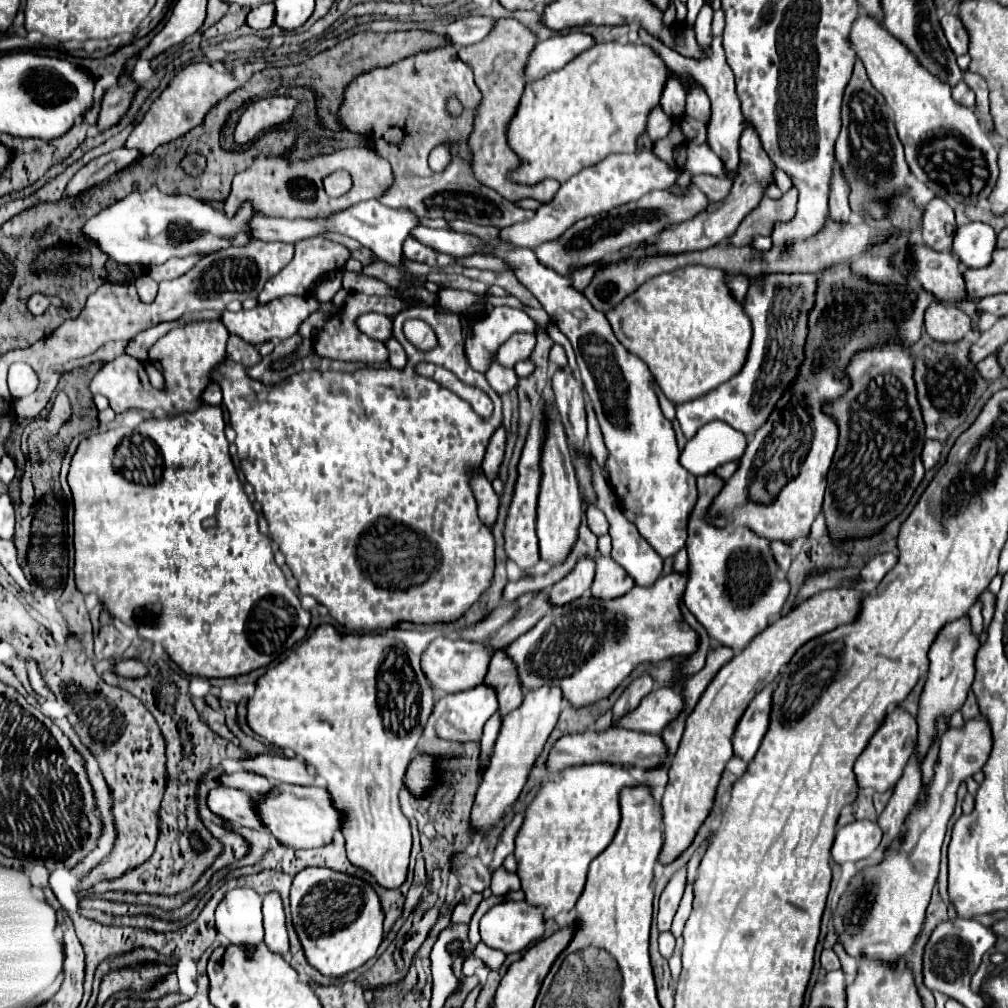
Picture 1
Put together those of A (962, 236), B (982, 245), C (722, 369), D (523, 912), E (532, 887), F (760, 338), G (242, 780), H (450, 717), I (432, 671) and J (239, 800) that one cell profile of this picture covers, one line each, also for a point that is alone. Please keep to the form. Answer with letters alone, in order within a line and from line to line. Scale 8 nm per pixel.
A B
C
D
E
F
G
H
I
J

